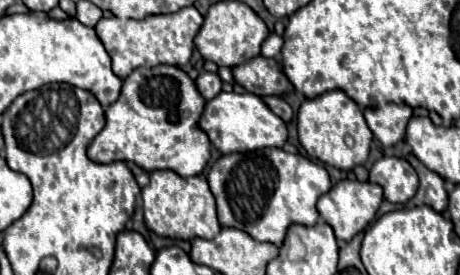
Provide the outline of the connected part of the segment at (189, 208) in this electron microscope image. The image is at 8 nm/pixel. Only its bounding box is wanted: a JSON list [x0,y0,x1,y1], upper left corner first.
[141,170,221,240]

